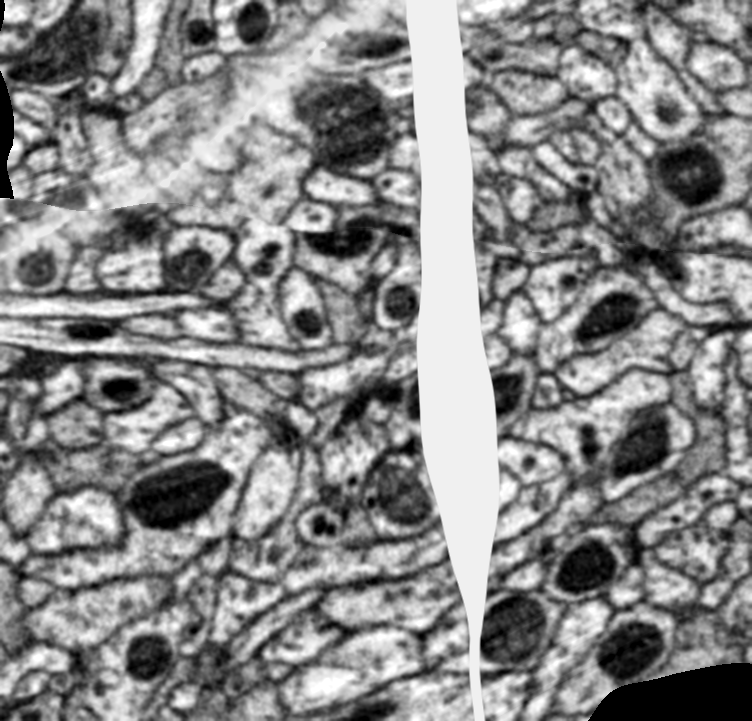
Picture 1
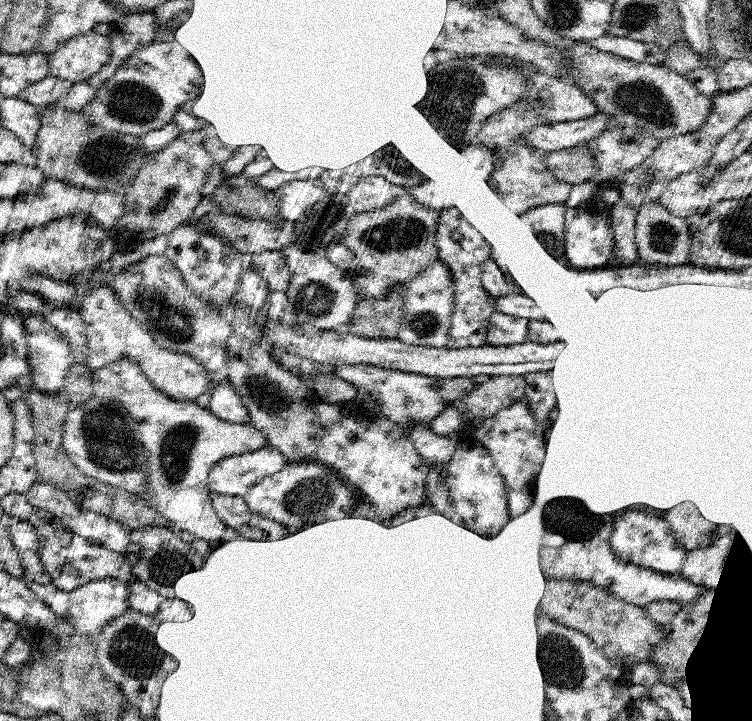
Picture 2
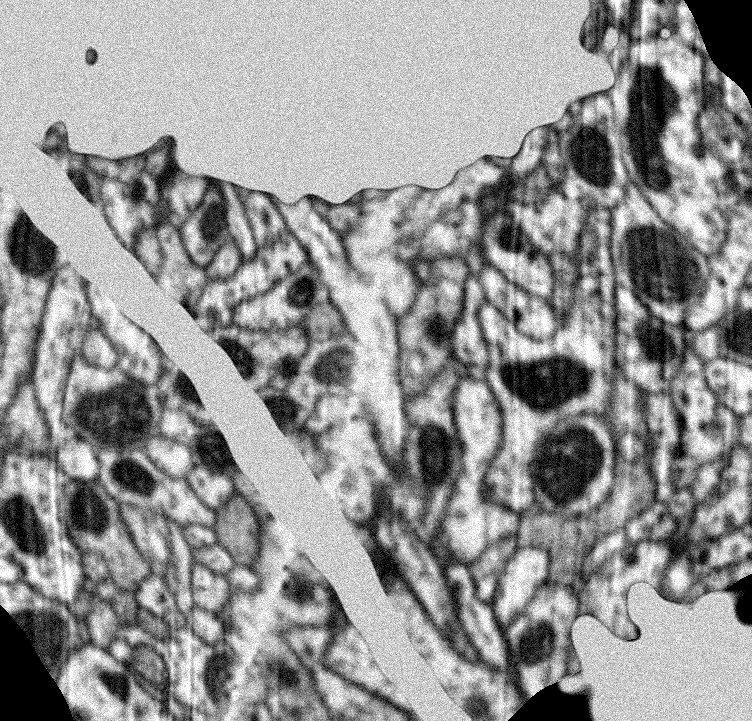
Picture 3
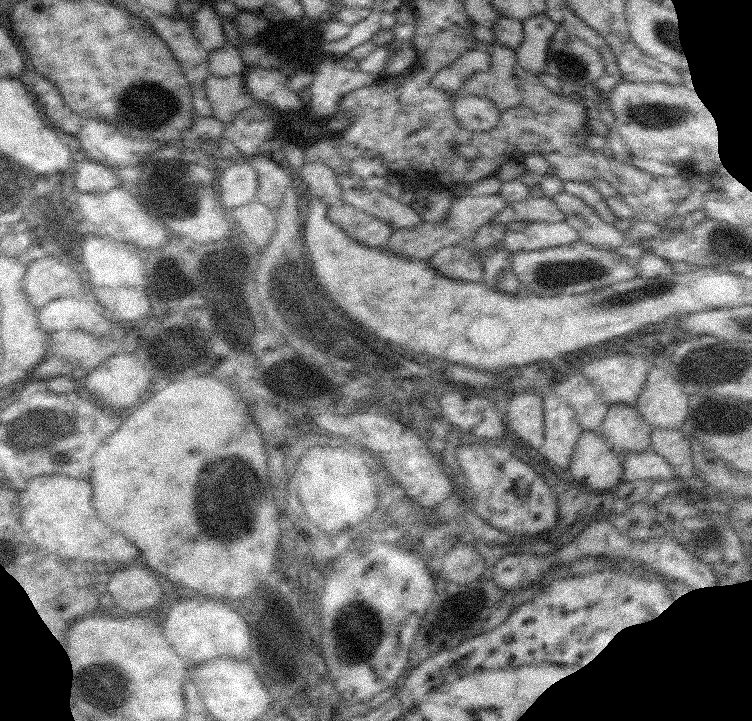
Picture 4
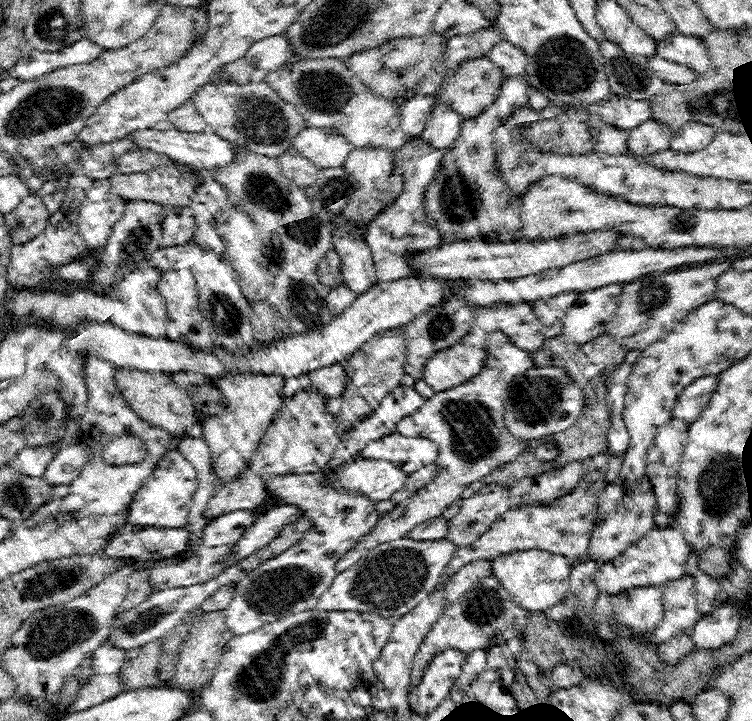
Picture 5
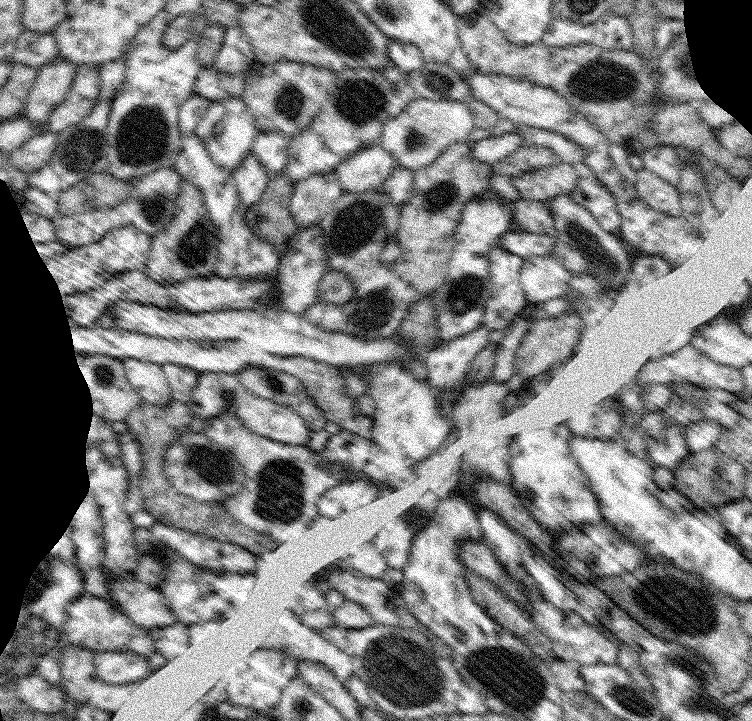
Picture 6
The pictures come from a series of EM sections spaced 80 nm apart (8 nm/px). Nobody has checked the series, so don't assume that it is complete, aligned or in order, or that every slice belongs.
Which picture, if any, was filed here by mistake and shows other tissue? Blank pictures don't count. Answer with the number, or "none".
4

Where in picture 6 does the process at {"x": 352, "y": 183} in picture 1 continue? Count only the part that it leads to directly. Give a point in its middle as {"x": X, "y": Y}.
{"x": 490, "y": 150}

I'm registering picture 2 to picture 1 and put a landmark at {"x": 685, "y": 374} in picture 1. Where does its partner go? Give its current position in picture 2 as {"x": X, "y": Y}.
{"x": 72, "y": 367}

